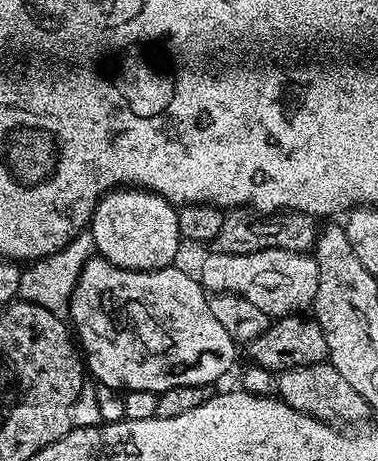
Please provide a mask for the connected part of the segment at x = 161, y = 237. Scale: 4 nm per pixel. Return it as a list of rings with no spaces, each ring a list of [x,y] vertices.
[[[134,186],[126,190],[112,190],[102,196],[91,215],[89,231],[95,243],[95,251],[102,259],[113,266],[134,272],[152,272],[158,268],[172,267],[181,245],[176,205],[156,192]]]

